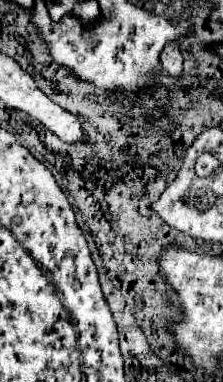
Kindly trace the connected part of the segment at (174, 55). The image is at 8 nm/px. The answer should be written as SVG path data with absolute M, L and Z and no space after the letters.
M169 42L163 52L161 52L161 66L163 70L175 78L175 80L181 80L181 72L183 72L183 58L181 58L181 52L179 52L179 44L177 42Z

